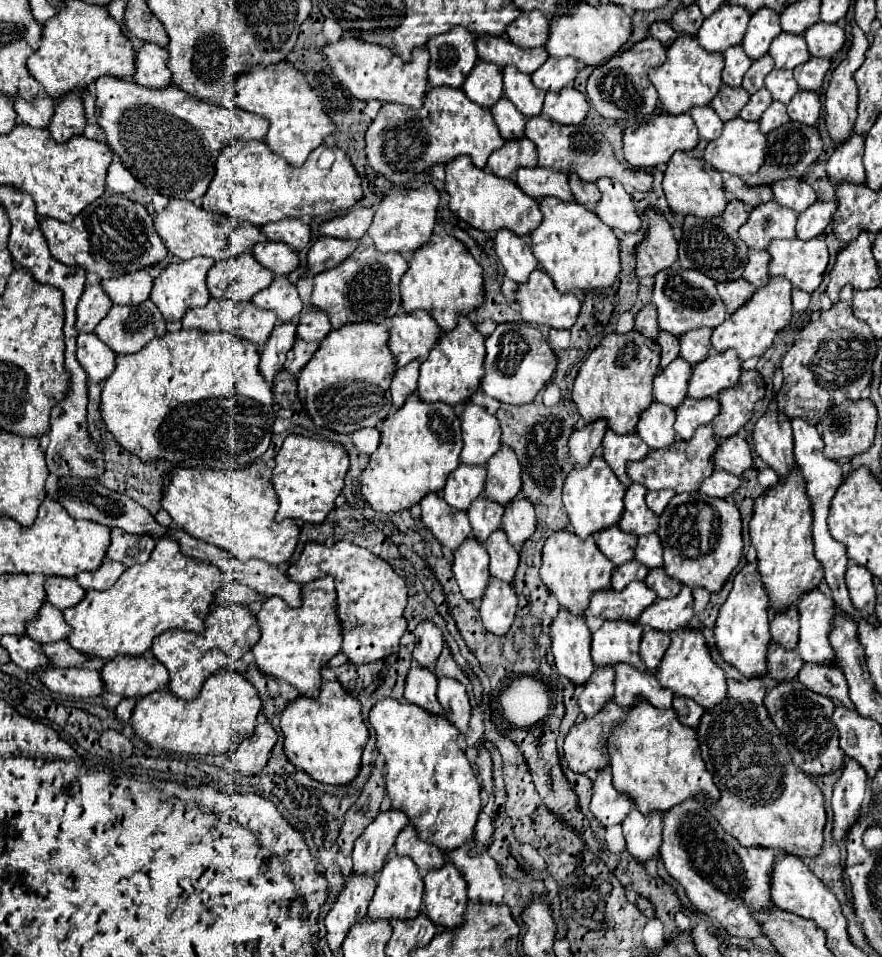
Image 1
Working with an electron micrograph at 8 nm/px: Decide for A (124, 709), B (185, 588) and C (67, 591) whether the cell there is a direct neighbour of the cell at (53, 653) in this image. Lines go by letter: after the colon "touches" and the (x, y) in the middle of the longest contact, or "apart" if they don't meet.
A: apart
B: touches (77, 649)
C: apart

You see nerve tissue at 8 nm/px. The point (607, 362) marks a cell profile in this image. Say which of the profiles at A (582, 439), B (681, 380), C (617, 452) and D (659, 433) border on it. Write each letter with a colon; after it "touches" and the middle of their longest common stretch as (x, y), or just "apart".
A: touches (598, 420)
B: touches (652, 384)
C: touches (619, 433)
D: touches (640, 415)

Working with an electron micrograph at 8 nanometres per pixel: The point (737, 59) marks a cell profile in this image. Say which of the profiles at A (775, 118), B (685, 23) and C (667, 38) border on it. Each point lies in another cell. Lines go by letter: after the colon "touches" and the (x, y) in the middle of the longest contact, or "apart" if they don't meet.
A: apart
B: apart
C: apart

